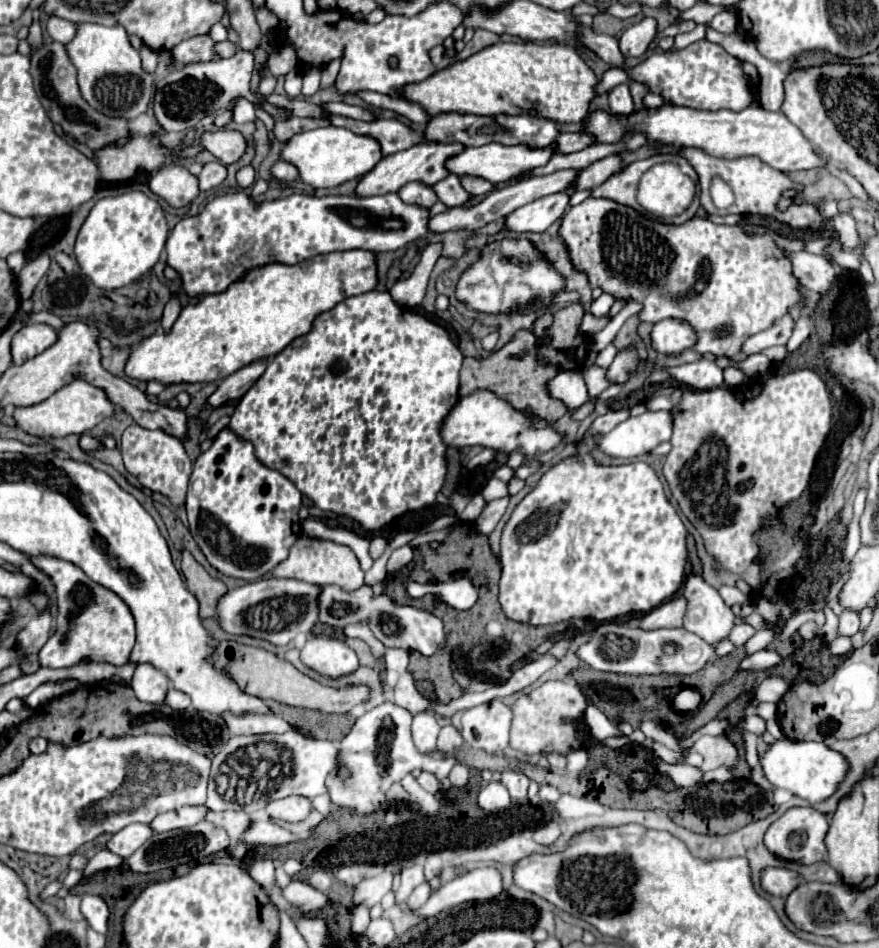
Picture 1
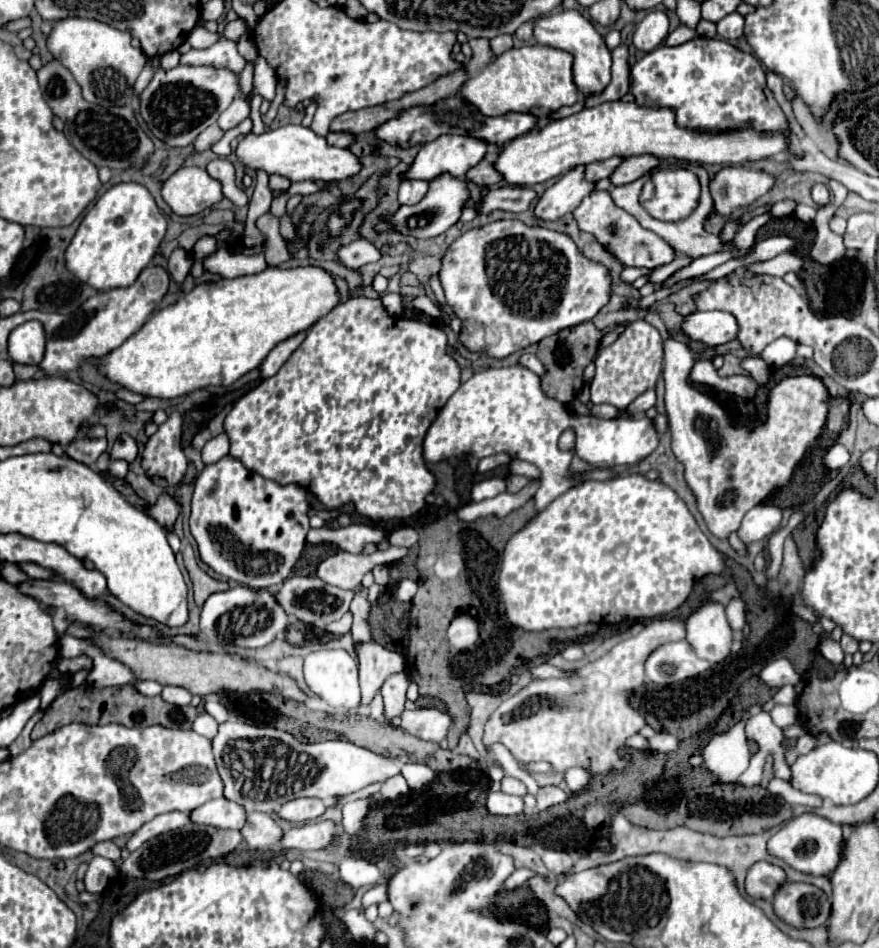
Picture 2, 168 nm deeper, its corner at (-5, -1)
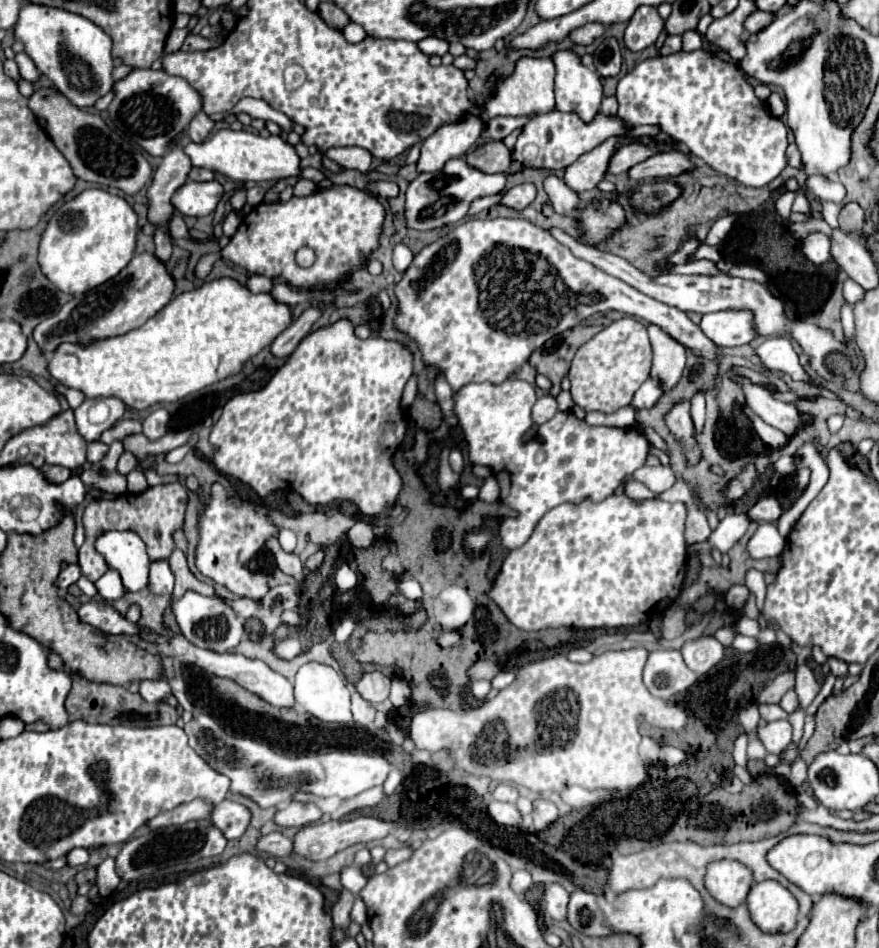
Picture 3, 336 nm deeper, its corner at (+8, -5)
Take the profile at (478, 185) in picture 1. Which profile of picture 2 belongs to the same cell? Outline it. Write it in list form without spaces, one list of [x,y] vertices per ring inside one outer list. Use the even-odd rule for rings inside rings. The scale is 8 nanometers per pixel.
[[[503,145],[499,147],[491,147],[491,151],[483,157],[483,161],[479,161],[479,165],[471,167],[467,171],[467,179],[479,185],[495,185],[503,179],[503,175],[495,169],[495,165],[491,165],[491,161],[495,161],[495,157],[499,157],[499,153],[503,151]]]

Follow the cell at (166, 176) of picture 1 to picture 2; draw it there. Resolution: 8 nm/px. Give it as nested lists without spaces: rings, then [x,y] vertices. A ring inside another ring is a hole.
[[[181,167],[161,189],[165,203],[177,215],[197,215],[223,199],[221,183],[199,167]]]

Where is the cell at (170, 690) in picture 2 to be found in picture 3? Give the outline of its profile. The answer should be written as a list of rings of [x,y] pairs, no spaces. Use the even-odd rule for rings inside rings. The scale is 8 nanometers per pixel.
[[[166,679],[160,681],[142,681],[140,683],[140,695],[148,701],[148,703],[164,703],[166,697],[172,695],[170,685]]]

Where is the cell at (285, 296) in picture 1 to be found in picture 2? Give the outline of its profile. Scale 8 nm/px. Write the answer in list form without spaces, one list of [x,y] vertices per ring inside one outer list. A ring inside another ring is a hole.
[[[267,267],[255,275],[235,279],[219,279],[195,285],[175,305],[159,309],[149,321],[131,335],[121,347],[99,359],[87,359],[113,383],[139,393],[143,397],[175,399],[209,385],[231,385],[245,373],[257,369],[267,353],[281,341],[299,331],[309,329],[317,319],[327,315],[339,303],[339,293],[333,279],[321,267],[277,269]]]

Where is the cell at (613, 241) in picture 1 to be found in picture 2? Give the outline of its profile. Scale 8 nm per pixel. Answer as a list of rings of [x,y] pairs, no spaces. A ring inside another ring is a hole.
[[[591,191],[581,205],[573,211],[573,217],[581,231],[591,233],[597,237],[597,241],[609,249],[619,261],[623,261],[627,267],[661,267],[675,259],[675,251],[655,233],[643,229],[635,217],[631,217],[625,209],[617,207],[607,191]]]

